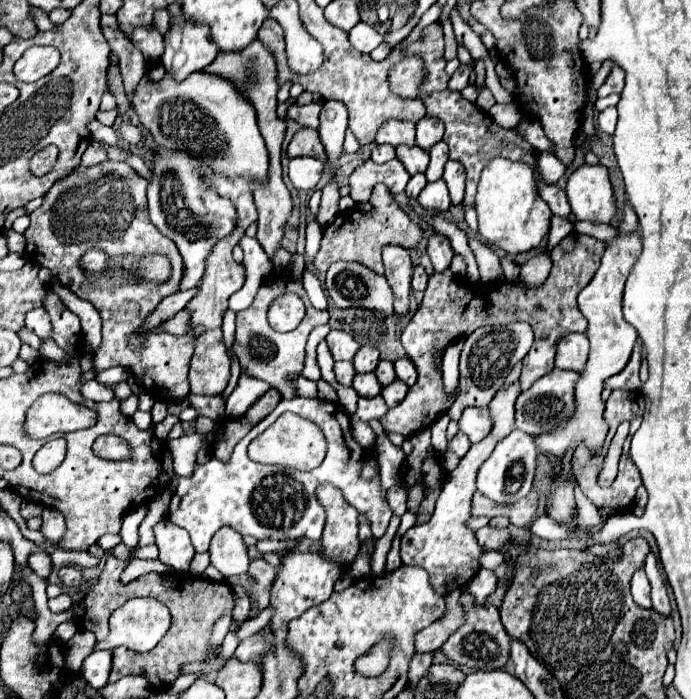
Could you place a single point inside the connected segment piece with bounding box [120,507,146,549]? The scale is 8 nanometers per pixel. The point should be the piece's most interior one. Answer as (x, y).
(132, 521)

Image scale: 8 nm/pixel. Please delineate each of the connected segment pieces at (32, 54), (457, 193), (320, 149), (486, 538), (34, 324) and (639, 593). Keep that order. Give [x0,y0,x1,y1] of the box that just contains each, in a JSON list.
[[14,47,60,83],[442,161,466,205],[288,127,326,163],[476,525,514,551],[24,307,52,339],[632,569,652,609]]

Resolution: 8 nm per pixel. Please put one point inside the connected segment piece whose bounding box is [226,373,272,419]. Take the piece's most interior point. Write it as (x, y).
(248, 391)

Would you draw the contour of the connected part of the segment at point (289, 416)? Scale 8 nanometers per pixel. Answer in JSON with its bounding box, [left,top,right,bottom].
[248,412,327,471]

